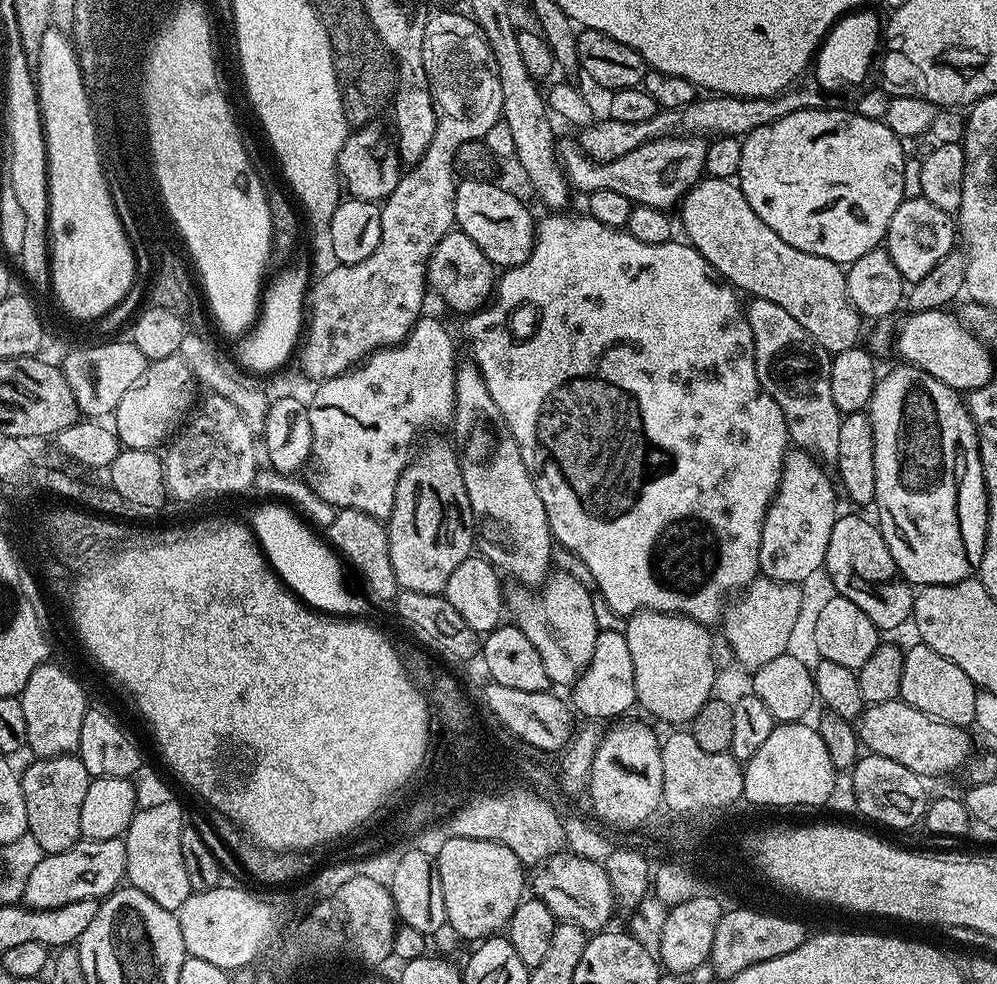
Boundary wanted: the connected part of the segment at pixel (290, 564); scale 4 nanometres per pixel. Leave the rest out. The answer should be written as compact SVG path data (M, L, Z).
M262 502L248 518L260 547L277 576L308 607L338 618L360 618L370 609L369 601L359 592L352 592L346 582L339 555L289 505Z

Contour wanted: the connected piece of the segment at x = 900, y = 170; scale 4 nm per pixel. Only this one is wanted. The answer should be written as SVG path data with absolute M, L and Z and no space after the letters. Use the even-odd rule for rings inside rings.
M809 106L786 114L774 121L773 124L755 128L754 131L743 137L742 166L738 183L742 194L746 194L746 202L750 202L750 206L754 206L754 214L758 214L758 218L762 218L762 222L766 222L766 226L770 226L770 230L774 230L774 234L778 234L778 238L782 238L782 242L786 242L806 254L818 254L822 258L830 258L830 262L847 266L853 264L858 258L862 258L862 254L870 254L870 250L881 247L885 243L890 218L894 218L894 210L898 210L900 203L906 199L903 147L905 148L905 145L900 137L895 136L883 120L871 120L858 111L845 110L840 106L834 108Z

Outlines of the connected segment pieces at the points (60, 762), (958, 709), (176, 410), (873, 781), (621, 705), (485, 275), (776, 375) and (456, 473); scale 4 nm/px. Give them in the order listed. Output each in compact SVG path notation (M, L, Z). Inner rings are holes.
M79 755L45 756L33 759L28 769L20 772L22 794L26 798L26 818L28 819L28 835L34 839L45 854L70 850L76 841L81 839L80 823L82 822L82 801L86 799L86 790L93 777L89 776L86 766Z
M918 642L905 651L900 699L908 705L947 724L968 728L976 720L978 696L979 691L973 680L936 650Z
M180 355L151 361L138 381L122 396L114 413L114 431L124 448L151 451L163 445L177 429L178 418L193 407L197 381ZM193 402L193 404L192 404ZM178 422L178 423L177 423Z
M864 754L857 759L850 773L856 795L855 811L866 819L885 824L888 828L908 828L911 824L919 825L923 821L930 795L924 789L925 781L906 770L906 766L898 766L898 762L890 762L890 758Z
M597 631L594 654L586 670L571 685L570 704L577 713L592 720L612 720L624 718L628 711L637 707L636 683L634 682L634 658L630 658L630 646L626 646L623 632Z
M459 230L447 232L428 260L429 289L433 293L436 291L454 311L463 314L479 312L491 301L497 279L498 272L490 258L486 258L486 254L474 246L472 239Z
M754 298L749 301L745 312L754 333L758 382L766 394L778 402L788 423L789 441L797 449L811 452L825 465L835 465L842 414L838 406L834 406L830 391L832 356L818 342L814 342L805 327L777 303Z
M436 440L413 455L398 478L394 506L386 521L394 578L398 578L401 589L418 590L418 594L443 593L446 582L450 582L450 574L454 574L454 569L466 557L473 555L476 543L476 520L470 510L470 498L466 498L466 482L462 482L460 458L457 449L448 444Z

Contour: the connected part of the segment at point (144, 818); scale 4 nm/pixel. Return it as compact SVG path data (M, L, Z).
M176 798L161 802L149 809L141 808L134 815L122 839L126 846L127 883L142 890L146 898L154 898L158 906L176 912L192 896L190 878L182 863L182 830L186 826L184 808Z

